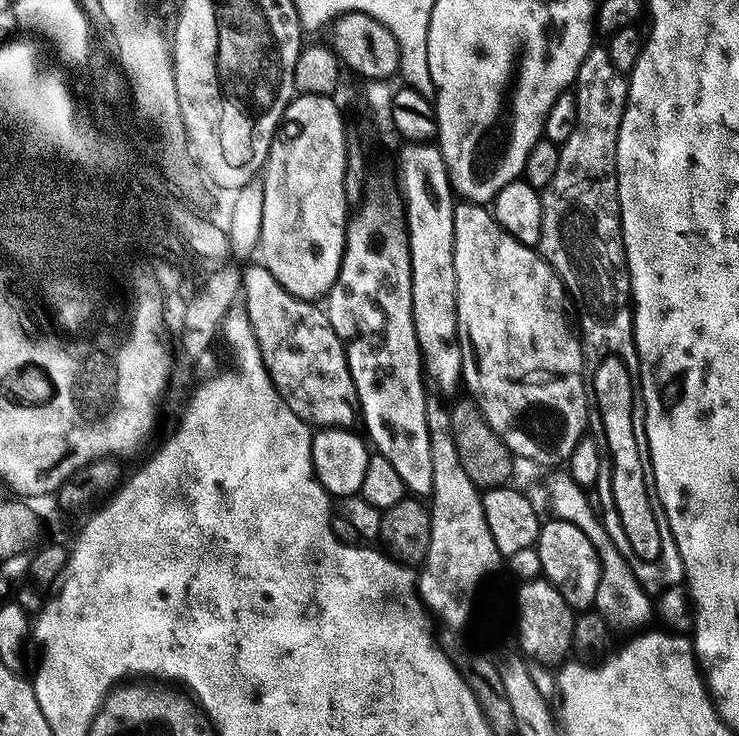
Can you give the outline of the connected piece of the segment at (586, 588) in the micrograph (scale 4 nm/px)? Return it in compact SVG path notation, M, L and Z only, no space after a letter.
M548 518L540 525L540 536L535 545L538 558L542 558L542 576L562 594L564 601L573 610L588 610L596 603L600 581L600 557L592 549L592 543L574 526L565 520Z

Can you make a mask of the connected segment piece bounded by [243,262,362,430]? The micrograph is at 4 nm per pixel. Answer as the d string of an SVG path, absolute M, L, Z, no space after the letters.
M258 262L245 267L243 275L248 321L258 338L262 362L290 410L320 430L355 429L362 420L358 394L348 369L345 341L330 326L327 311L319 303L291 296Z

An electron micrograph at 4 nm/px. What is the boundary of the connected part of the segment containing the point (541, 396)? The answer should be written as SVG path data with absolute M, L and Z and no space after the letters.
M471 202L457 203L452 209L452 217L454 218L456 333L462 354L460 374L463 387L465 389L468 387L467 395L476 401L476 405L480 407L480 413L486 418L486 422L492 427L494 434L498 434L498 438L502 438L502 442L506 442L513 457L520 459L521 456L522 459L529 460L532 464L563 465L570 458L574 446L578 446L578 442L585 439L584 427L588 424L588 408L590 412L590 396L586 391L586 376L583 376L585 349L582 347L577 333L573 329L573 333L568 329L568 320L564 317L564 300L566 304L564 283L556 276L555 270L548 265L547 260L536 248L528 248L510 234L506 234L506 230L496 221L496 217L485 205Z

